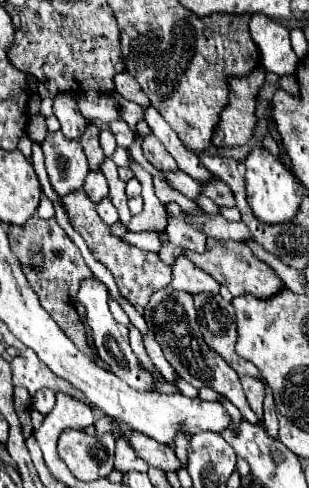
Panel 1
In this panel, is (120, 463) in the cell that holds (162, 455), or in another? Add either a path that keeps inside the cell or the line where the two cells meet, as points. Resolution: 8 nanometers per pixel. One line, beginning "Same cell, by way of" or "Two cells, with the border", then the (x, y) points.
Two cells, with the border (123, 437), (130, 442), (130, 445), (133, 446), (134, 451), (138, 454), (138, 457), (144, 459), (144, 461), (146, 461), (146, 463), (149, 466)

